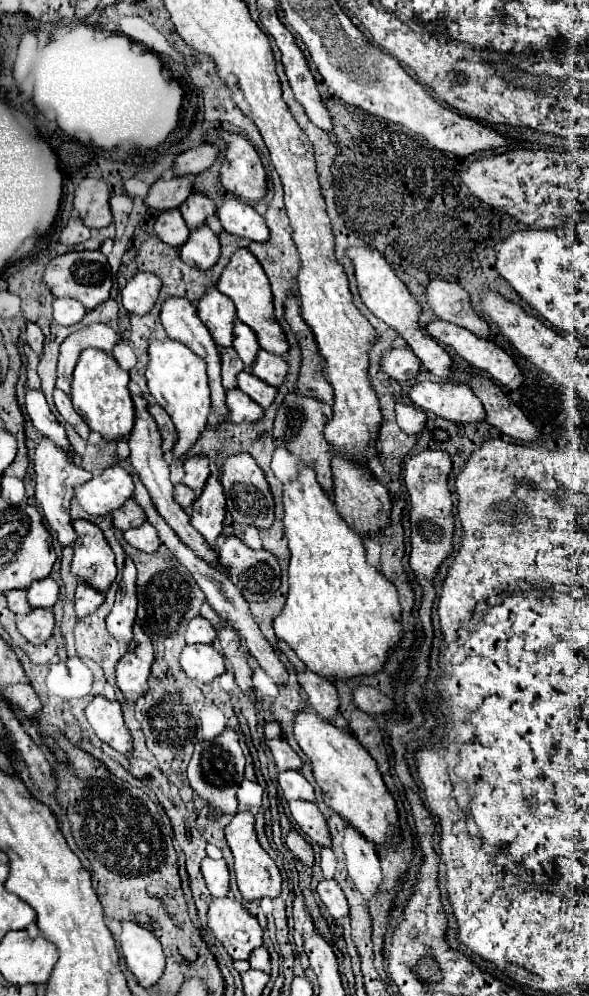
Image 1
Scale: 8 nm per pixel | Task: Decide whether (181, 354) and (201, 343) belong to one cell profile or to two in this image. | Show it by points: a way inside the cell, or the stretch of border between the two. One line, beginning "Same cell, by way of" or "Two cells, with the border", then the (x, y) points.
Two cells, with the border (167, 337), (183, 342), (190, 350), (194, 351), (194, 354), (197, 354), (200, 358), (203, 358), (203, 361), (206, 361), (211, 401)

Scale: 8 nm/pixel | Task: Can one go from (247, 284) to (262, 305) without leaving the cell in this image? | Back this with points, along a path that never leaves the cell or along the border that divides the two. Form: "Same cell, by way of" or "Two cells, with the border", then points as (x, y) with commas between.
Same cell, by way of (253, 295)

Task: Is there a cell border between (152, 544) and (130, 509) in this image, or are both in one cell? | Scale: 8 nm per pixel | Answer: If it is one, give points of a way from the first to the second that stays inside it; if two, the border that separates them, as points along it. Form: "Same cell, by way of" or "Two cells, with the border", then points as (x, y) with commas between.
Two cells, with the border (123, 533), (126, 530), (129, 530), (130, 528), (136, 528), (136, 526), (141, 526), (146, 521)

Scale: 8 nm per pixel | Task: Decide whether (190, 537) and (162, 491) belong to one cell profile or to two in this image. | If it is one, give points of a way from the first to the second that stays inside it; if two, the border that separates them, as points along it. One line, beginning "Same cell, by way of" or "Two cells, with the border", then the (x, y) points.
Same cell, by way of (171, 515)

